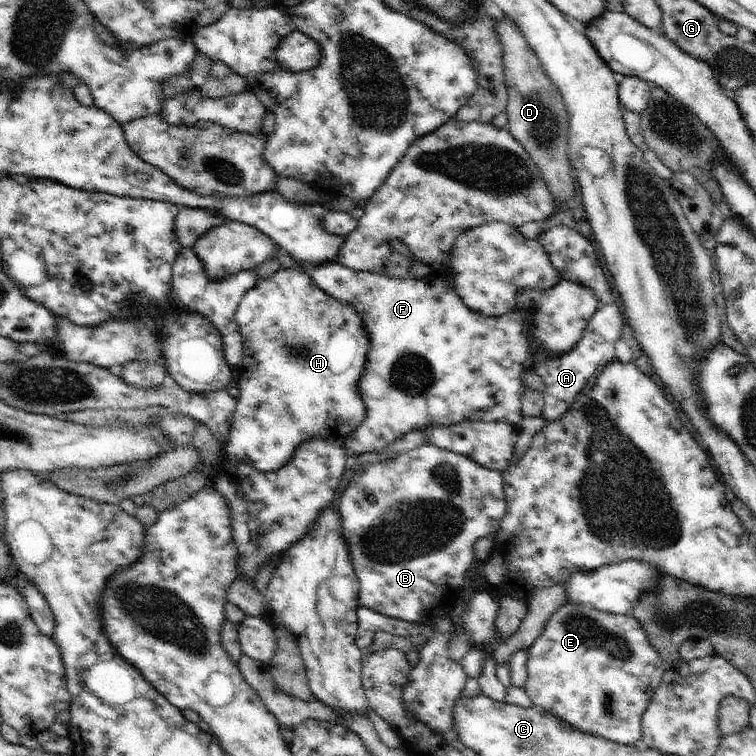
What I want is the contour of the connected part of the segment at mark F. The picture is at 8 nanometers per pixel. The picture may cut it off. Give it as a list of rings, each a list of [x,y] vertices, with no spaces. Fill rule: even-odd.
[[[335,262],[301,266],[300,270],[308,272],[326,294],[350,304],[361,314],[370,338],[366,368],[358,382],[358,394],[366,405],[366,418],[344,440],[349,453],[360,456],[382,453],[386,446],[394,444],[404,434],[424,430],[426,426],[454,426],[472,420],[508,422],[518,428],[523,418],[522,396],[527,387],[522,380],[523,373],[533,372],[538,354],[540,358],[562,358],[562,354],[570,354],[598,308],[598,298],[590,288],[562,278],[550,290],[522,290],[512,314],[487,317],[471,310],[454,286],[445,284],[442,278],[432,274],[420,279],[408,275],[389,277],[355,271]]]

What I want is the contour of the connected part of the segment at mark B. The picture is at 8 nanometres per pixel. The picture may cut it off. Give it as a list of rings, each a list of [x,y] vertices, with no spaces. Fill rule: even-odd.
[[[422,445],[411,451],[400,453],[400,456],[396,456],[396,458],[376,462],[376,464],[368,464],[368,466],[362,466],[362,468],[358,466],[357,469],[354,469],[354,475],[337,501],[336,508],[340,512],[340,516],[342,516],[342,534],[344,534],[346,542],[348,542],[352,566],[354,566],[354,572],[356,572],[360,584],[359,604],[378,614],[414,622],[419,625],[436,625],[438,618],[453,615],[456,605],[459,603],[458,596],[460,596],[460,592],[464,588],[466,572],[475,562],[474,544],[480,538],[486,538],[486,536],[494,537],[496,532],[498,532],[502,518],[506,516],[507,504],[503,485],[503,472],[484,468],[474,462],[472,458],[468,458],[468,456],[442,450],[442,448],[434,445]]]

